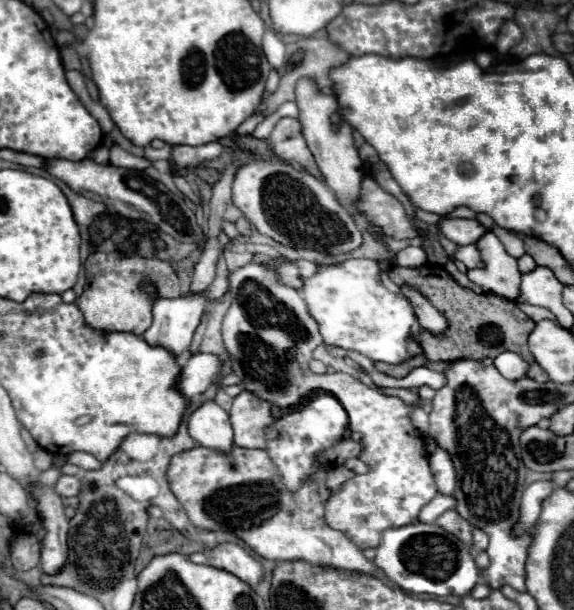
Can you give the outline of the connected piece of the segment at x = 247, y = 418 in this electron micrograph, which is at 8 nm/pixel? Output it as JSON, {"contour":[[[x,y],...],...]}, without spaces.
{"contour":[[[242,391],[230,409],[230,425],[234,431],[234,445],[246,449],[266,449],[266,433],[274,425],[270,403],[262,403],[256,395]]]}

